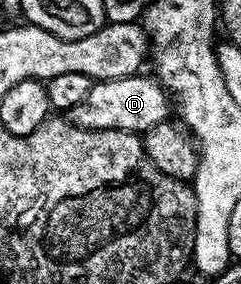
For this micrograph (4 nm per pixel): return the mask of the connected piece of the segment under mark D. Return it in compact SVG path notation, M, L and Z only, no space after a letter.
M139 72L120 80L94 82L88 96L84 96L84 100L80 100L80 104L76 104L76 108L69 110L70 121L80 128L88 128L89 130L132 130L135 132L148 131L156 124L167 121L172 114L171 95L157 77L145 78L144 75L145 73Z

